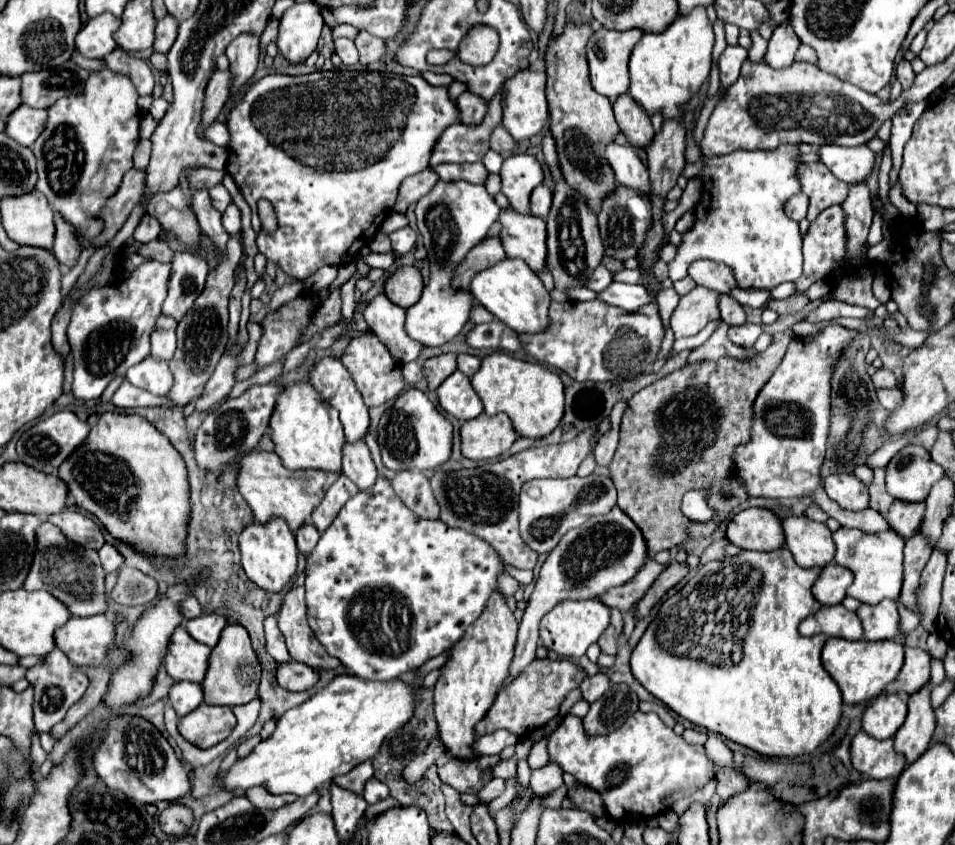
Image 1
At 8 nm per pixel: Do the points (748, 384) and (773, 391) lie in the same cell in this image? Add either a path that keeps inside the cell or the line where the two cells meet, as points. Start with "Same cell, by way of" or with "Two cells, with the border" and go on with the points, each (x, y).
Two cells, with the border (751, 426), (754, 400), (764, 387), (764, 384), (770, 379), (770, 376), (776, 371), (785, 354)

